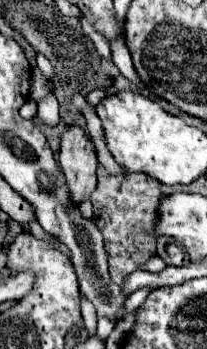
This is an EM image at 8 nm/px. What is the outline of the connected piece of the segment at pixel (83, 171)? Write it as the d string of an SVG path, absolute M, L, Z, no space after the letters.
M72 125L72 127L64 129L64 133L60 137L58 163L66 177L70 199L76 205L90 199L90 195L96 187L98 159L96 159L92 141L82 127Z

